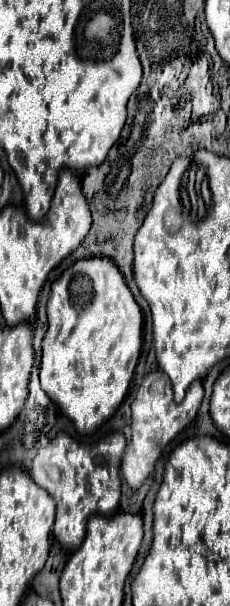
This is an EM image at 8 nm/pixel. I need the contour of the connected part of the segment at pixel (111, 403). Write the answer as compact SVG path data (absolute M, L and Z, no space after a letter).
M84 258L52 284L46 304L48 332L42 340L40 384L52 402L76 424L80 434L94 432L124 400L142 350L142 312L118 266L108 258Z

